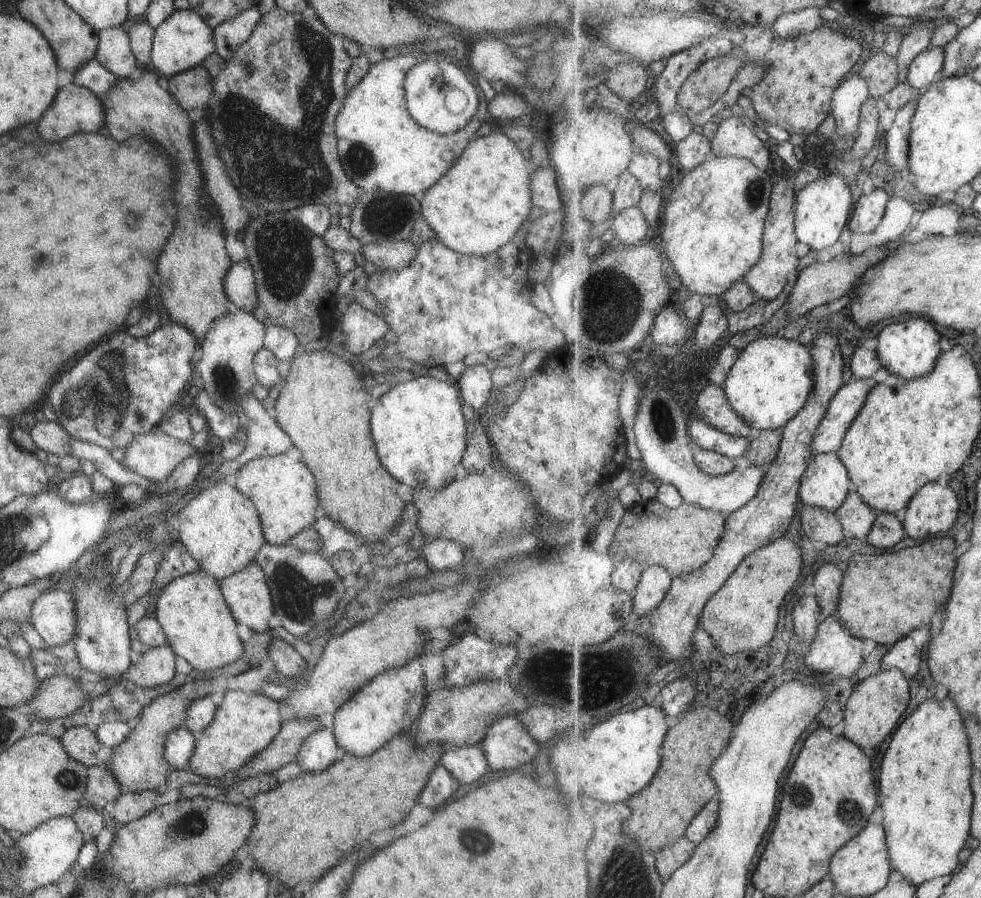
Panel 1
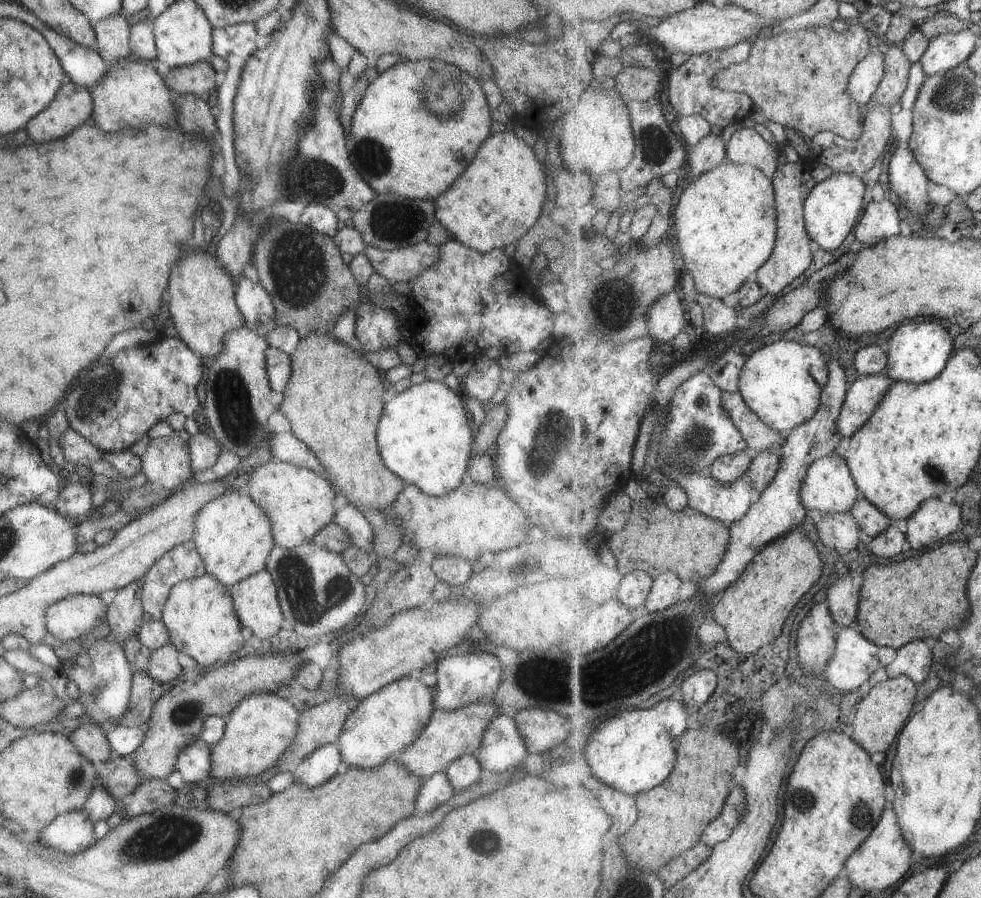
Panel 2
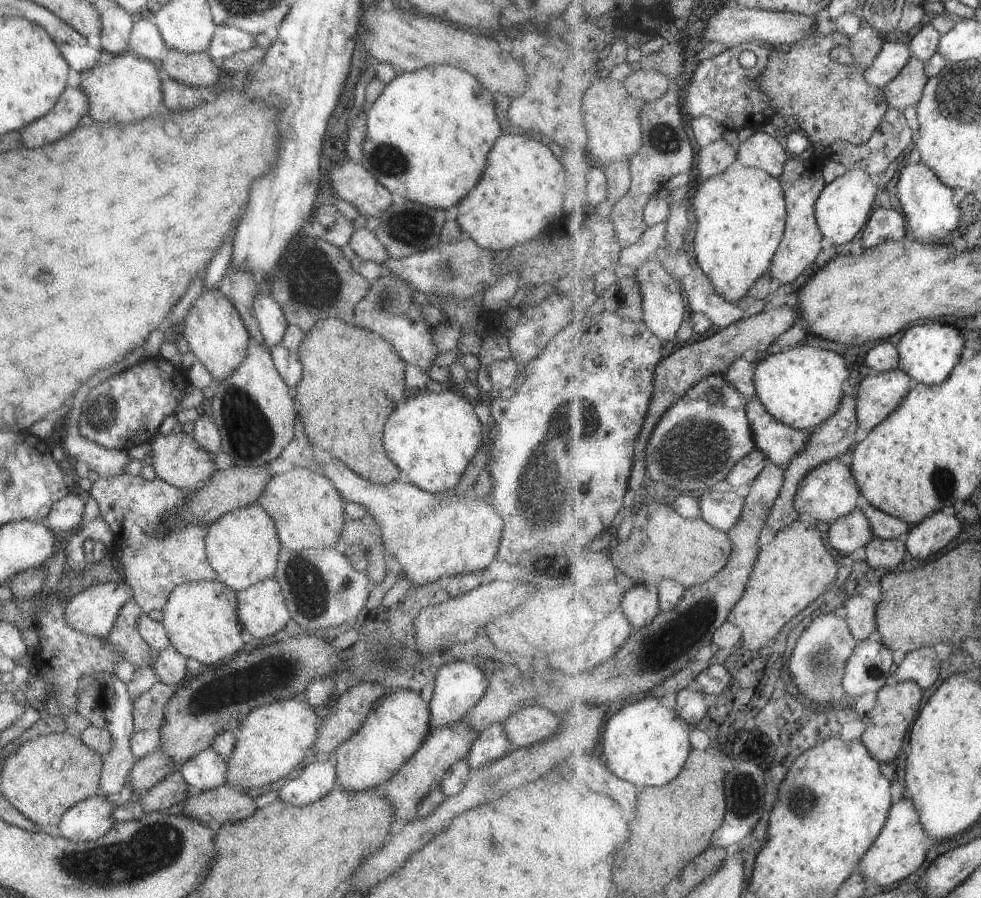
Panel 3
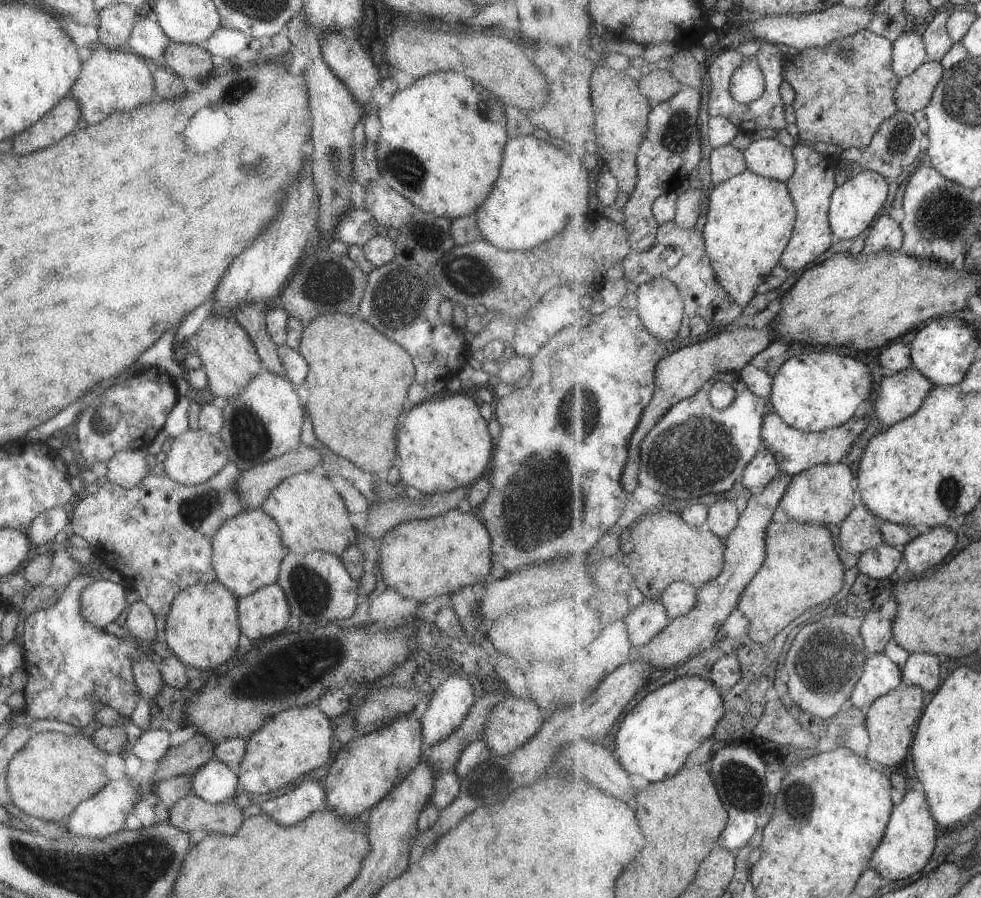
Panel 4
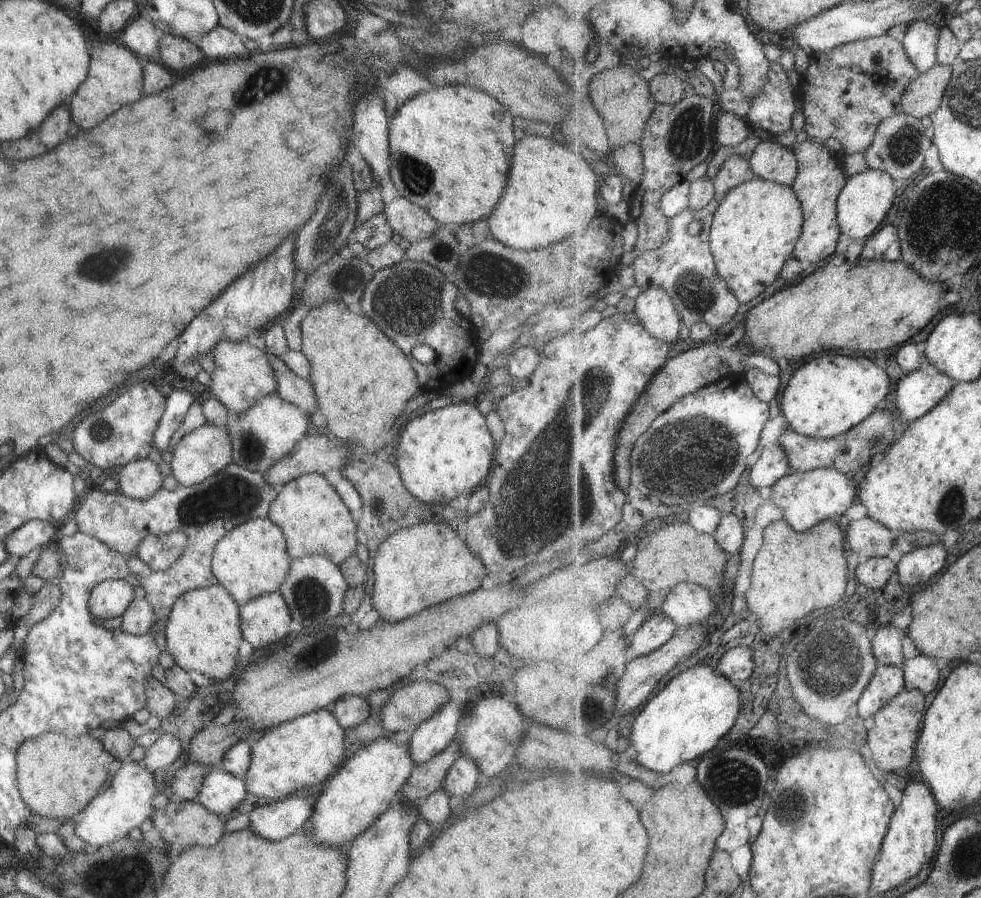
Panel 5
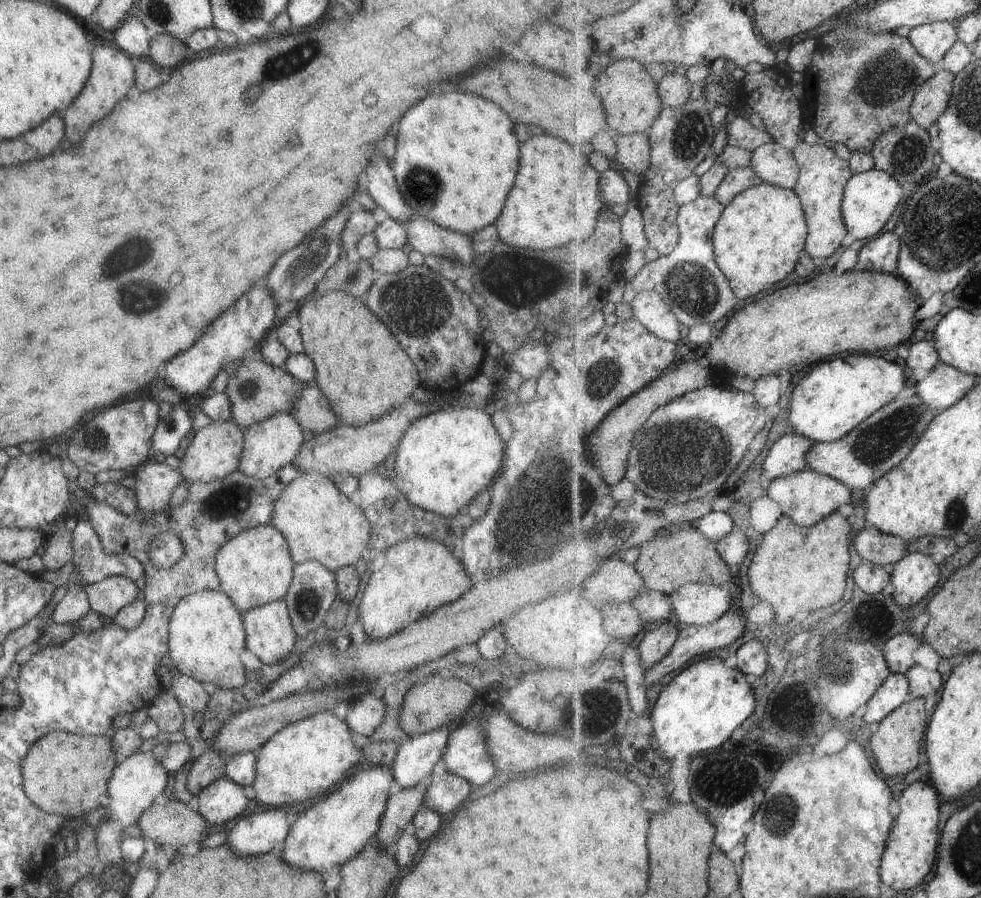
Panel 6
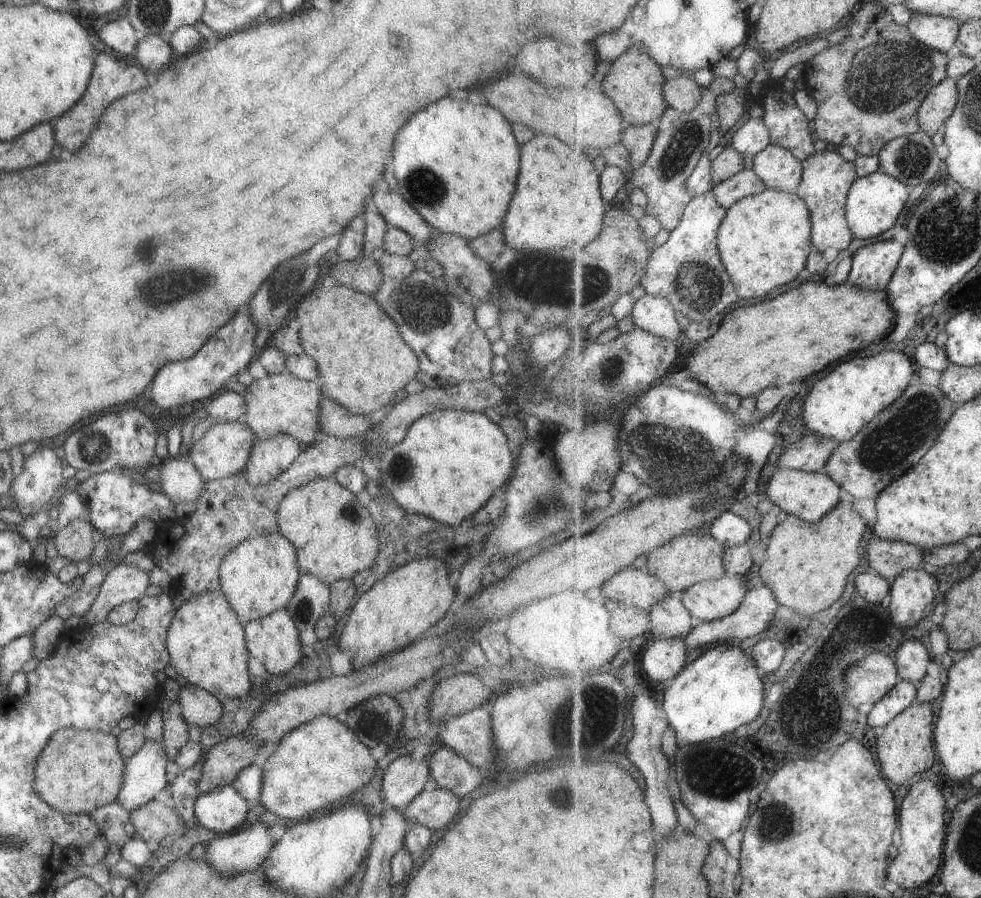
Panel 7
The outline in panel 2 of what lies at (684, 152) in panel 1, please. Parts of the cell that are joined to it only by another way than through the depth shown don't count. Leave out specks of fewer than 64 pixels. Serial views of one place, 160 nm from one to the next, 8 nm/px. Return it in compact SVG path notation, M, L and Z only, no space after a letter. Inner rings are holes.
M715 134L706 136L699 144L689 147L688 166L694 180L715 170L728 158L728 144Z

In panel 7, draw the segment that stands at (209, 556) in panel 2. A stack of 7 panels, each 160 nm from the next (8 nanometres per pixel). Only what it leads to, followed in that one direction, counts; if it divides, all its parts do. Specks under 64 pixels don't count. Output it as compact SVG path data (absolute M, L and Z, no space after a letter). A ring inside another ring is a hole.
M265 533L242 540L224 556L218 566L219 590L241 626L270 612L284 609L295 592L299 575L295 549L279 533Z

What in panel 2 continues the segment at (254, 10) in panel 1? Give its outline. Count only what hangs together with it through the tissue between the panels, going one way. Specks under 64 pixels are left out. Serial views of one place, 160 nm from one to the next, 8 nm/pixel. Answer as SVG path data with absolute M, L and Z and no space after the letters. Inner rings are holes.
M235 23L224 27L215 27L212 29L212 47L210 54L222 58L227 63L224 70L225 78L216 88L217 90L217 108L219 116L215 119L217 130L217 144L220 147L221 157L223 159L224 174L220 177L222 182L223 195L226 198L234 197L239 185L239 170L234 161L233 128L232 128L232 100L236 93L237 83L244 62L253 54L253 51L260 45L260 40L255 32L253 23Z

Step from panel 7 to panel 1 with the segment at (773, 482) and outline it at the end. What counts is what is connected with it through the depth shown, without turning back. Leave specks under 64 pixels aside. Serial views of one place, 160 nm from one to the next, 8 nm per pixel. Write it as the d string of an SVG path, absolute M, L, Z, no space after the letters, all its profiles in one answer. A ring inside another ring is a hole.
M837 453L813 456L800 482L800 500L804 505L833 512L839 510L852 491L848 468Z

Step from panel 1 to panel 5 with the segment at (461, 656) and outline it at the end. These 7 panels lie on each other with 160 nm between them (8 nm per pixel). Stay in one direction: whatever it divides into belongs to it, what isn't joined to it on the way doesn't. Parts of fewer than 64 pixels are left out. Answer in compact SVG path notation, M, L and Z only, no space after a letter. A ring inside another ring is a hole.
M449 698L410 734L406 746L413 766L431 759L455 738L456 724L461 716L460 704Z

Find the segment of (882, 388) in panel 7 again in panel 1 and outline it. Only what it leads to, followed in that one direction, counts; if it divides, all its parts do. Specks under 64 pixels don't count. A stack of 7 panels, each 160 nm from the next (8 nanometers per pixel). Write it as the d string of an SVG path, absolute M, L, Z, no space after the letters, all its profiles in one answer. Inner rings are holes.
M761 338L749 343L735 362L724 385L730 405L754 428L784 426L808 403L816 386L816 366L807 346L785 338Z

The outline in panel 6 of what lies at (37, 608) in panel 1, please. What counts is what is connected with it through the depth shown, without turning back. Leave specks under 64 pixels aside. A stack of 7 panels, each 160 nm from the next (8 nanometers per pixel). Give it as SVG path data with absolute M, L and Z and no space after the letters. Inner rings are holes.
M115 575L87 584L83 589L90 610L109 619L122 606L131 603L138 591L134 581L129 577Z

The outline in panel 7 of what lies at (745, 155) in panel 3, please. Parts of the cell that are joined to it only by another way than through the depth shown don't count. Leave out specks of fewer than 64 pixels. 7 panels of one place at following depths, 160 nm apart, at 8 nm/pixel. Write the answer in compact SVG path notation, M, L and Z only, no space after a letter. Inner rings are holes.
M769 145L756 155L753 170L769 189L796 193L804 178L803 161L789 149Z

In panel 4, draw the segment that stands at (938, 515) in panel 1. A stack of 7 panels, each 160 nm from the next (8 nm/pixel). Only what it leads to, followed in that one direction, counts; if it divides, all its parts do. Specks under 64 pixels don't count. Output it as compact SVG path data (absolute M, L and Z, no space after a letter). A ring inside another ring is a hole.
M935 527L927 534L919 535L903 550L909 574L923 574L939 566L957 546L957 533L949 527Z

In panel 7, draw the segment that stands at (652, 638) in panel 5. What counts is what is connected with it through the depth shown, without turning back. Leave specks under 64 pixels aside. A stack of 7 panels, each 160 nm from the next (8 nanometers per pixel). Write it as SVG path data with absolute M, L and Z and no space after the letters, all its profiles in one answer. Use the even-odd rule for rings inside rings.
M680 638L647 641L642 666L649 678L666 685L677 678L688 665L685 643Z

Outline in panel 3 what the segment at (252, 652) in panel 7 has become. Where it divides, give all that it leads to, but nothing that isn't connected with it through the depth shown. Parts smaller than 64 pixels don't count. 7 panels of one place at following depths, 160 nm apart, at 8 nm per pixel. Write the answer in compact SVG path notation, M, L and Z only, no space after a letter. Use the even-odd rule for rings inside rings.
M273 577L236 592L236 615L242 630L256 639L275 634L290 619L280 586Z

